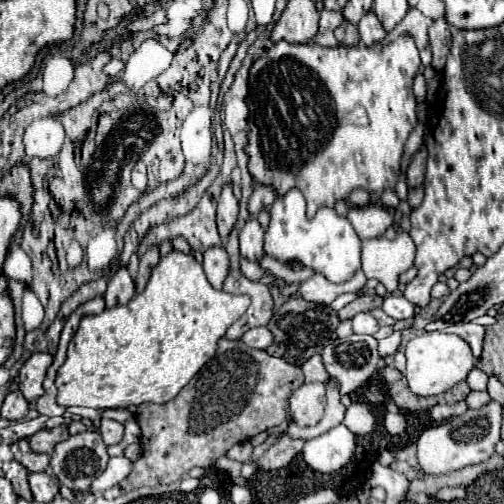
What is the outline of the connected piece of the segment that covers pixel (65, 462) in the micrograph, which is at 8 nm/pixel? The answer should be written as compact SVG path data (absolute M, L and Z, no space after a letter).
M85 431L57 443L49 465L61 485L75 491L85 491L89 483L105 471L107 461L109 455L101 433Z

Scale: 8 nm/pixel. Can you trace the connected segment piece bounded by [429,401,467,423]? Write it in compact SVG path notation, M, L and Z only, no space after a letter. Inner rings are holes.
M459 401L459 403L455 403L455 405L435 405L435 407L429 411L429 415L431 415L431 419L433 419L435 423L439 423L439 421L445 421L445 419L449 419L449 417L463 415L465 411L467 411L465 401Z

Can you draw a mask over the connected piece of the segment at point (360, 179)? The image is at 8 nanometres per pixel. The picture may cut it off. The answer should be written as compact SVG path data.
M401 35L385 47L325 47L315 41L271 45L249 69L249 121L243 151L251 177L259 185L273 187L279 197L297 187L307 199L309 215L315 215L321 207L333 207L335 201L345 199L357 187L369 193L395 189L405 141L417 125L411 85L419 65L419 51L411 35Z

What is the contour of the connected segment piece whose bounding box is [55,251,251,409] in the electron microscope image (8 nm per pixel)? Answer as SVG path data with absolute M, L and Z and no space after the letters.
M171 251L161 257L151 271L147 287L129 303L103 309L97 315L85 315L81 319L79 329L69 343L67 359L55 377L57 403L63 407L83 405L93 409L127 409L147 401L171 401L215 355L217 341L225 335L227 327L247 311L249 303L247 295L229 295L213 289L203 273L203 267L191 253Z

